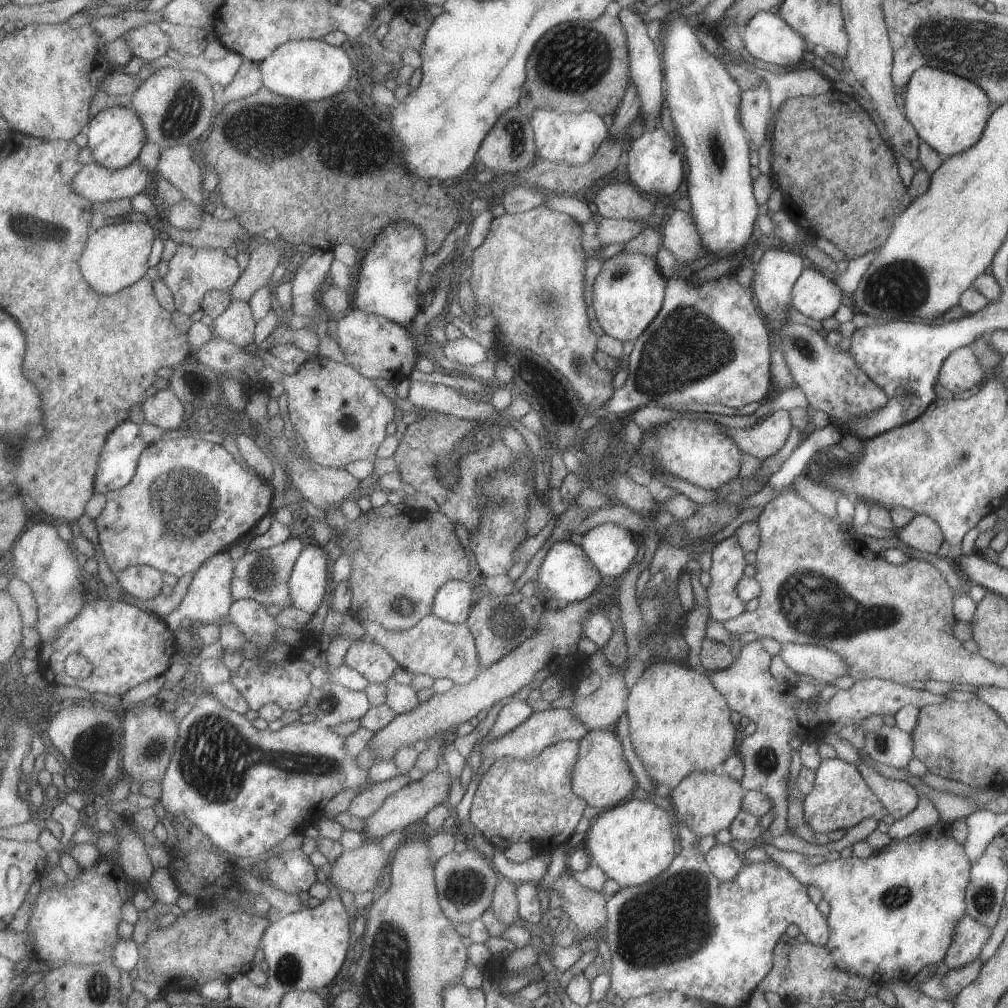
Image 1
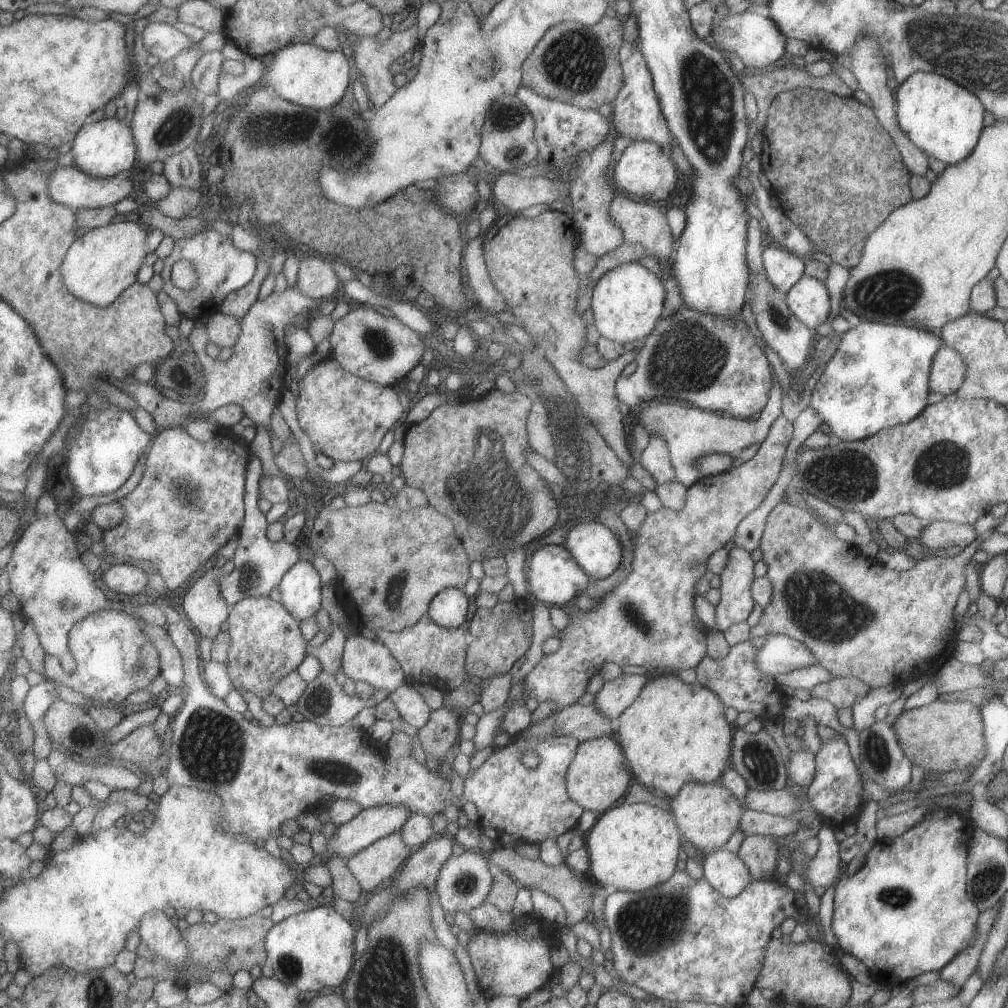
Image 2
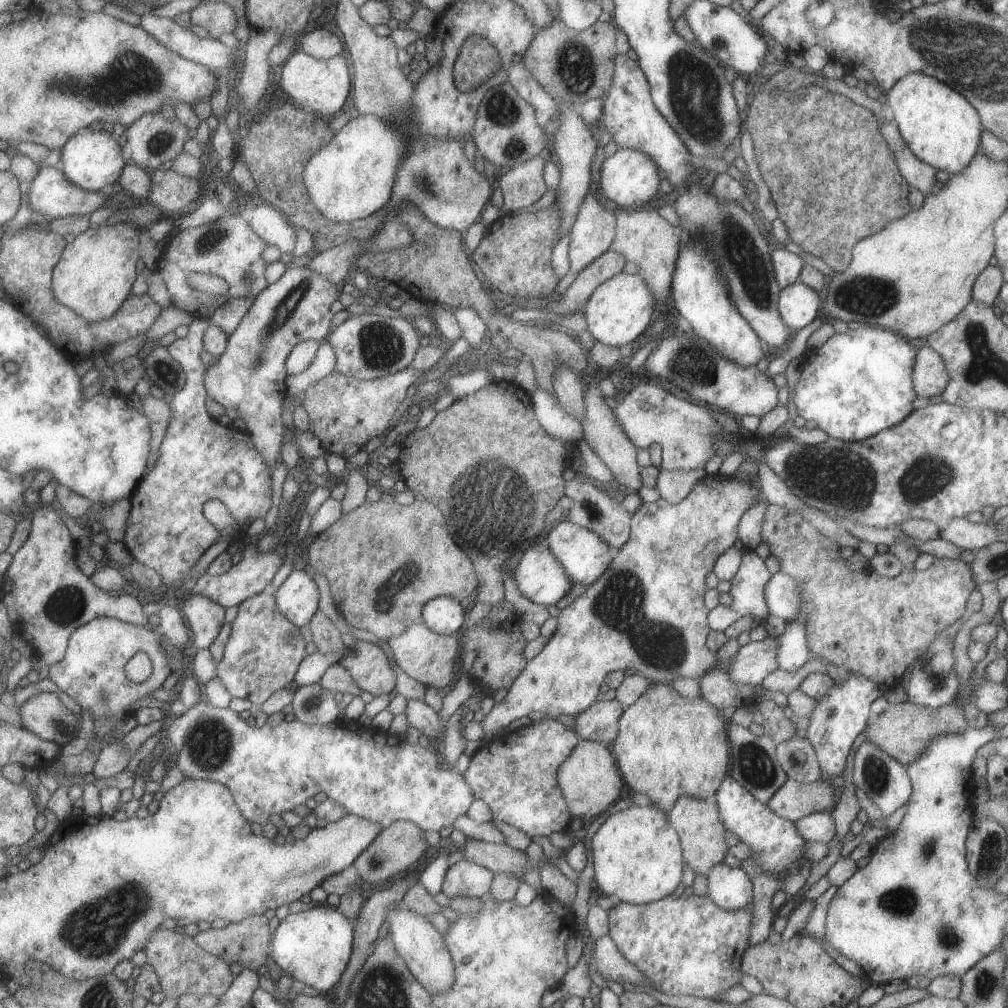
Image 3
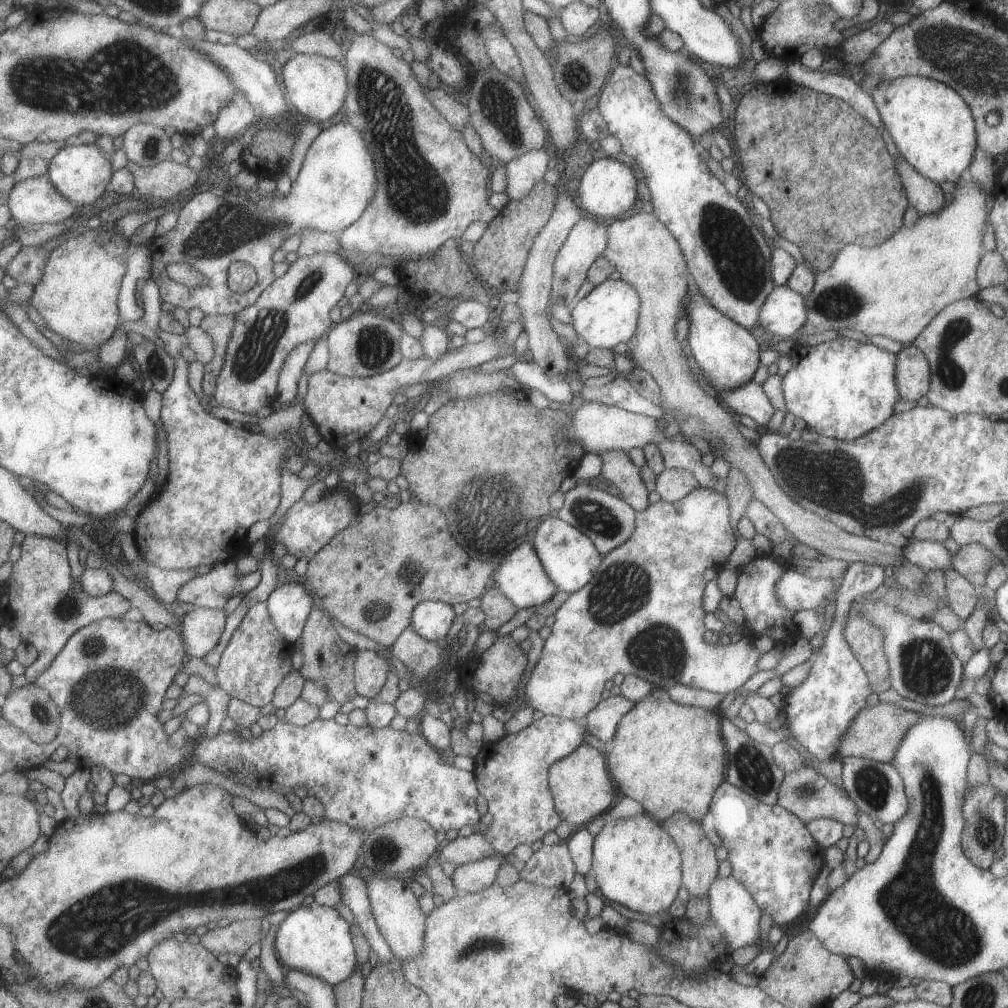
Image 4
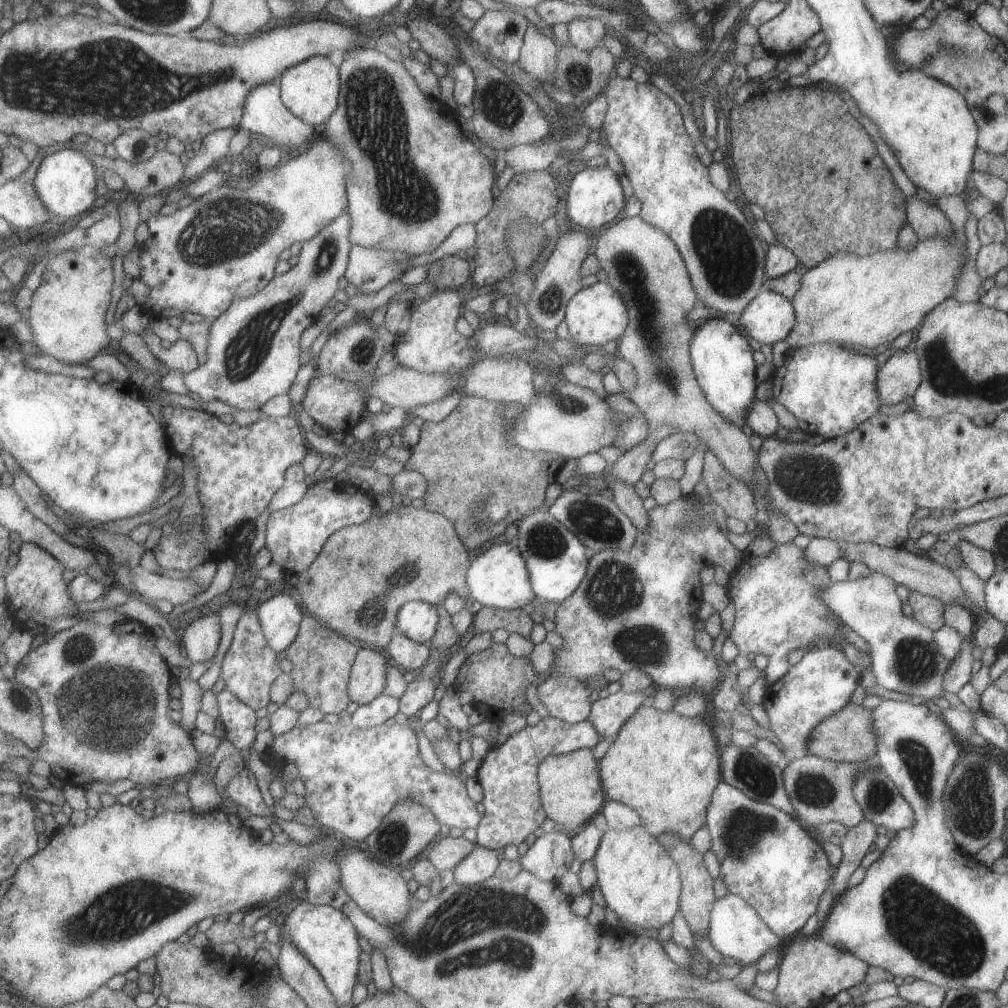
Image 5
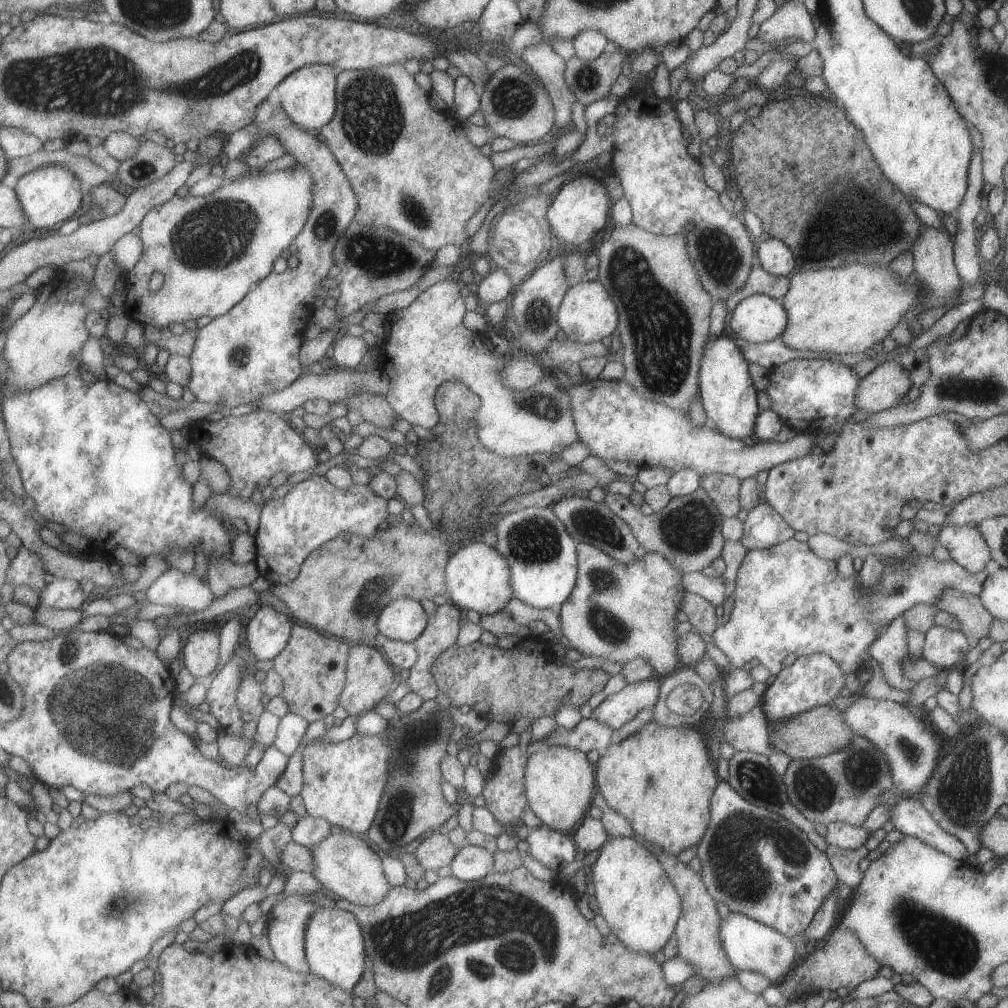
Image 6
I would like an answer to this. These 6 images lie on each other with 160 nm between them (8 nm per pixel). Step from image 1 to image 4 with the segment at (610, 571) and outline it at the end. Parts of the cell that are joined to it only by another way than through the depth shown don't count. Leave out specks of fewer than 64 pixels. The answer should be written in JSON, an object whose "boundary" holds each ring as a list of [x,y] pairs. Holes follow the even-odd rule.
{"boundary":[[[541,518],[534,530],[530,544],[537,552],[546,574],[555,584],[556,591],[571,594],[591,580],[593,572],[599,567],[602,555],[595,550],[595,546],[587,536],[558,518]]]}

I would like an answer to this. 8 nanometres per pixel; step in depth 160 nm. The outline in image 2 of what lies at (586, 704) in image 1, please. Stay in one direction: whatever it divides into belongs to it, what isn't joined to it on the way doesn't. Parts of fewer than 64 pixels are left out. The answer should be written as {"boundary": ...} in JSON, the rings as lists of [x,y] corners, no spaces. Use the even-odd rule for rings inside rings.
{"boundary":[[[620,673],[613,680],[603,681],[603,686],[595,695],[595,708],[616,723],[619,714],[637,698],[645,686],[648,675],[627,675]]]}

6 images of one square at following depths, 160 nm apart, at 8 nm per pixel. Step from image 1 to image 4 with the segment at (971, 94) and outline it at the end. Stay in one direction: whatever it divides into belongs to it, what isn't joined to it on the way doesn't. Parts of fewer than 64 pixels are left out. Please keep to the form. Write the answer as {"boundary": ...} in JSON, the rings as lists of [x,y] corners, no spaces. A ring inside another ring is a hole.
{"boundary":[[[905,76],[893,80],[881,80],[869,94],[889,137],[889,146],[917,174],[939,185],[942,182],[956,184],[962,173],[972,163],[976,144],[974,120],[970,109],[959,94],[941,82],[919,76]]]}

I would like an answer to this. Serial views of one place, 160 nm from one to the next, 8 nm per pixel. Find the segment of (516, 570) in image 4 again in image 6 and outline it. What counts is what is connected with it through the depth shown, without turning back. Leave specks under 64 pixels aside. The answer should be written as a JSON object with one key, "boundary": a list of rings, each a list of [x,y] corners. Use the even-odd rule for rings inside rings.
{"boundary":[[[482,541],[472,542],[451,554],[446,569],[447,588],[451,603],[464,610],[473,610],[479,615],[493,615],[503,611],[503,606],[514,597],[510,586],[510,567],[503,554]]]}

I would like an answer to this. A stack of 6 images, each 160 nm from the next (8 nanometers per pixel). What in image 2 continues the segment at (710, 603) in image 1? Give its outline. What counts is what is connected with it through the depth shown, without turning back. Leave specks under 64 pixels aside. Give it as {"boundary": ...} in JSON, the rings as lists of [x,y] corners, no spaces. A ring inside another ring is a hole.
{"boundary":[[[731,548],[728,562],[719,574],[719,603],[714,607],[715,631],[725,631],[731,625],[751,620],[755,602],[751,598],[754,563],[743,548]]]}

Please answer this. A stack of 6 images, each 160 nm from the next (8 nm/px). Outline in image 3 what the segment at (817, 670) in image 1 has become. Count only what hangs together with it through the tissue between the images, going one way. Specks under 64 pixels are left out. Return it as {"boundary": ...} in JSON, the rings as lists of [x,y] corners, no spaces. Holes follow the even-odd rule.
{"boundary":[[[767,636],[760,642],[749,642],[739,646],[727,668],[727,678],[737,684],[754,687],[761,685],[763,678],[778,668],[775,664],[777,656],[777,637]]]}

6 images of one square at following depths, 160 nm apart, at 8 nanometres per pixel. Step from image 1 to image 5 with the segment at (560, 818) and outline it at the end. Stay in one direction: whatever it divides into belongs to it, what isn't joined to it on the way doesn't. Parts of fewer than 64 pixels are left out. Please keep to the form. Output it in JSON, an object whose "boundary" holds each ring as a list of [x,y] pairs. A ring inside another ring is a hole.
{"boundary":[[[554,717],[543,718],[533,726],[525,726],[520,731],[507,736],[504,744],[496,745],[482,762],[478,775],[484,789],[486,813],[476,829],[477,844],[487,849],[501,852],[505,846],[518,846],[526,836],[540,828],[546,814],[541,804],[538,786],[538,764],[552,755],[561,755],[579,749],[591,749],[601,741],[597,730],[586,719],[575,724],[567,724]]]}

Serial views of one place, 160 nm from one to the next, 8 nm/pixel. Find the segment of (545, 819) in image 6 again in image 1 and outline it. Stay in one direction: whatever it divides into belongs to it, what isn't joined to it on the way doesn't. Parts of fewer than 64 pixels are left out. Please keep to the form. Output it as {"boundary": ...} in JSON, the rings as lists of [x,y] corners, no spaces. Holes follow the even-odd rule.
{"boundary":[[[593,729],[578,740],[577,760],[572,770],[571,786],[572,791],[587,805],[600,810],[605,809],[605,806],[610,809],[630,798],[636,785],[635,777],[625,760],[620,738],[614,729]]]}

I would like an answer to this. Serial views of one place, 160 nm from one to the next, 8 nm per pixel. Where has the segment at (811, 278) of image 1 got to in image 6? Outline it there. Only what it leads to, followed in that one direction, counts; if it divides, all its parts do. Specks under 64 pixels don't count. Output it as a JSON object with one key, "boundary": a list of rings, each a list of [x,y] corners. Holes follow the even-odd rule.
{"boundary":[[[763,294],[741,300],[728,315],[733,334],[747,343],[762,344],[780,338],[787,325],[782,302]]]}

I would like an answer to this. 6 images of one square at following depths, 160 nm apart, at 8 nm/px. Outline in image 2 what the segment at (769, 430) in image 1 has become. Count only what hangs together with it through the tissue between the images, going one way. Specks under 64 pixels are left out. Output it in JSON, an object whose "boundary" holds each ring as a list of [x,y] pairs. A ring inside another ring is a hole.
{"boundary":[[[772,379],[769,398],[761,409],[757,420],[740,419],[729,416],[723,418],[713,411],[701,410],[695,406],[681,406],[677,401],[670,399],[654,399],[647,402],[645,408],[638,411],[637,424],[643,427],[649,438],[659,434],[667,444],[667,454],[671,468],[675,473],[676,481],[685,488],[691,486],[699,477],[699,470],[695,462],[705,454],[730,454],[734,456],[746,446],[761,444],[773,424],[773,420],[781,414],[781,391],[776,379]]]}

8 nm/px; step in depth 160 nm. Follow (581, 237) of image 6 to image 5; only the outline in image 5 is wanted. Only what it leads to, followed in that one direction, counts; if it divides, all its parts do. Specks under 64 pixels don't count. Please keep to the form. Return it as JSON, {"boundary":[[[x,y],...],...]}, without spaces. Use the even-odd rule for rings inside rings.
{"boundary":[[[607,165],[579,169],[565,189],[566,222],[569,227],[577,228],[579,231],[589,233],[589,230],[611,223],[624,206],[619,176]]]}

